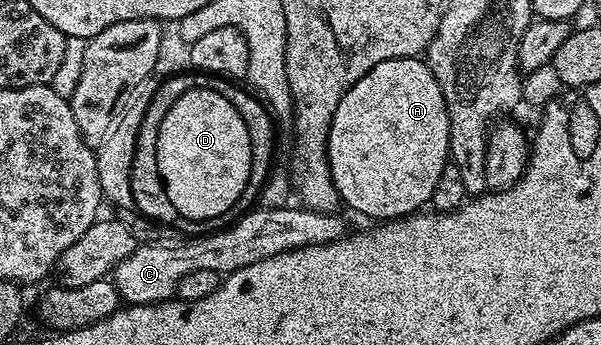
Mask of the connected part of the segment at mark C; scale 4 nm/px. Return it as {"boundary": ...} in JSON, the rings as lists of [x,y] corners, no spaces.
{"boundary":[[[298,204],[254,208],[227,230],[218,230],[215,234],[206,234],[203,238],[194,238],[179,246],[139,244],[130,256],[114,266],[112,281],[119,299],[131,306],[169,302],[177,295],[180,280],[184,280],[188,272],[207,271],[225,276],[240,268],[248,268],[248,264],[256,264],[256,260],[280,256],[280,252],[328,244],[346,237],[348,227],[340,215],[338,212],[324,214],[319,210],[307,210]]]}

